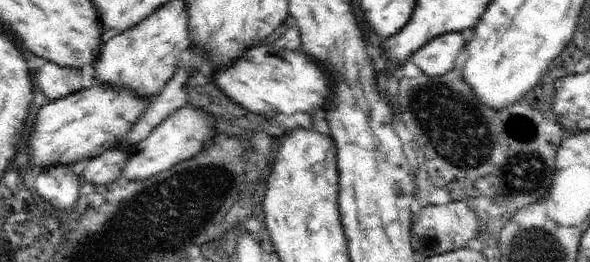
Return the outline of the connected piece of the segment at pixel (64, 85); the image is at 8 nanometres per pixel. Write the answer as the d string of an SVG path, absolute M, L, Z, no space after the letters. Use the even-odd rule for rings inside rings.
M46 62L36 71L36 83L50 102L80 91L84 87L82 81L82 70L60 67L55 63Z

